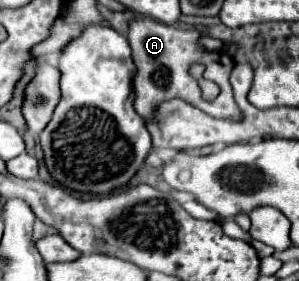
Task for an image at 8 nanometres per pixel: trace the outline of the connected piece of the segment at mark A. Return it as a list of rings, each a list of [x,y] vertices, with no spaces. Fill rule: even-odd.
[[[151,19],[131,21],[127,41],[133,49],[133,61],[137,65],[137,75],[133,79],[133,87],[135,87],[135,95],[137,95],[135,97],[135,111],[145,121],[149,121],[155,115],[157,107],[169,99],[183,99],[215,119],[233,119],[233,121],[241,119],[241,111],[233,99],[233,89],[229,83],[229,75],[235,67],[235,61],[225,51],[201,49],[199,37],[201,37],[201,33],[197,29],[177,29],[173,25],[163,25],[163,23],[151,21]],[[191,63],[207,65],[203,77],[219,85],[221,93],[213,101],[203,99],[199,83],[189,75]]]

